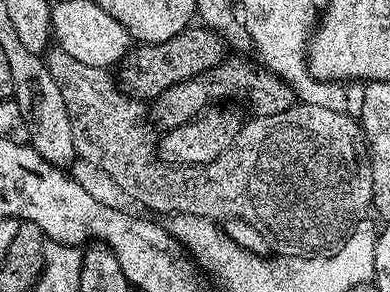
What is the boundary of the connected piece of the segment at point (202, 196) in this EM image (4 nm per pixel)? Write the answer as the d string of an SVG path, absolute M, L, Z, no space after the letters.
M59 47L47 50L46 64L50 75L54 75L54 83L58 83L58 91L62 91L66 115L70 115L77 158L101 169L126 196L156 213L202 217L213 223L224 223L220 221L233 217L268 237L279 256L298 257L323 250L320 248L327 241L347 237L373 208L372 159L368 142L364 140L361 122L343 108L297 103L278 115L253 116L252 121L245 120L241 124L235 143L210 164L170 165L158 152L158 133L148 126L146 109L140 106L143 104L134 99L131 92L121 88L109 70L78 63L74 55L66 55L66 51Z

